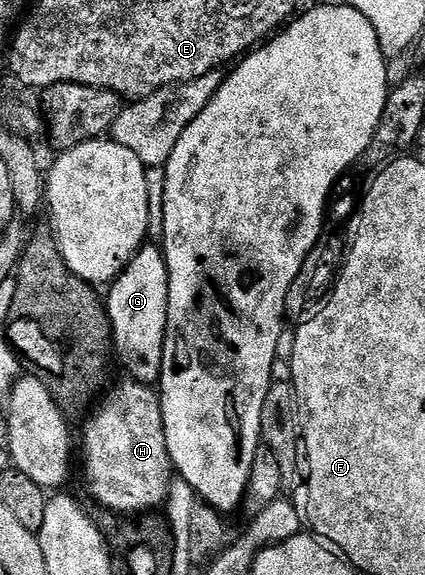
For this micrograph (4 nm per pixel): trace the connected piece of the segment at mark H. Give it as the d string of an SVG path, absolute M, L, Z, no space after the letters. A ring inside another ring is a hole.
M124 380L121 386L116 386L108 395L103 395L104 403L97 408L92 414L92 419L84 426L84 482L88 485L88 494L97 502L98 505L104 506L105 511L111 512L117 516L140 516L145 512L152 512L155 506L160 506L168 498L168 477L173 477L174 467L172 459L168 456L166 448L166 436L164 435L164 421L160 411L159 393L151 385L135 380Z

